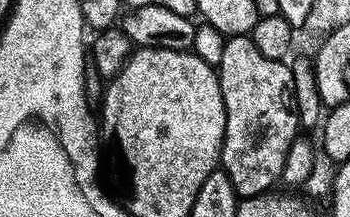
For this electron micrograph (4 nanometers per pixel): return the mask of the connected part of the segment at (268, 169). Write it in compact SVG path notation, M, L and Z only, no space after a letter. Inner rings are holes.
M251 35L230 36L224 42L218 75L226 106L226 134L224 148L220 151L223 171L227 172L237 197L257 196L275 189L281 183L284 174L286 154L292 143L298 139L298 133L302 128L296 113L294 80L291 78L289 65L283 60L265 58L258 51L258 46L254 46Z

